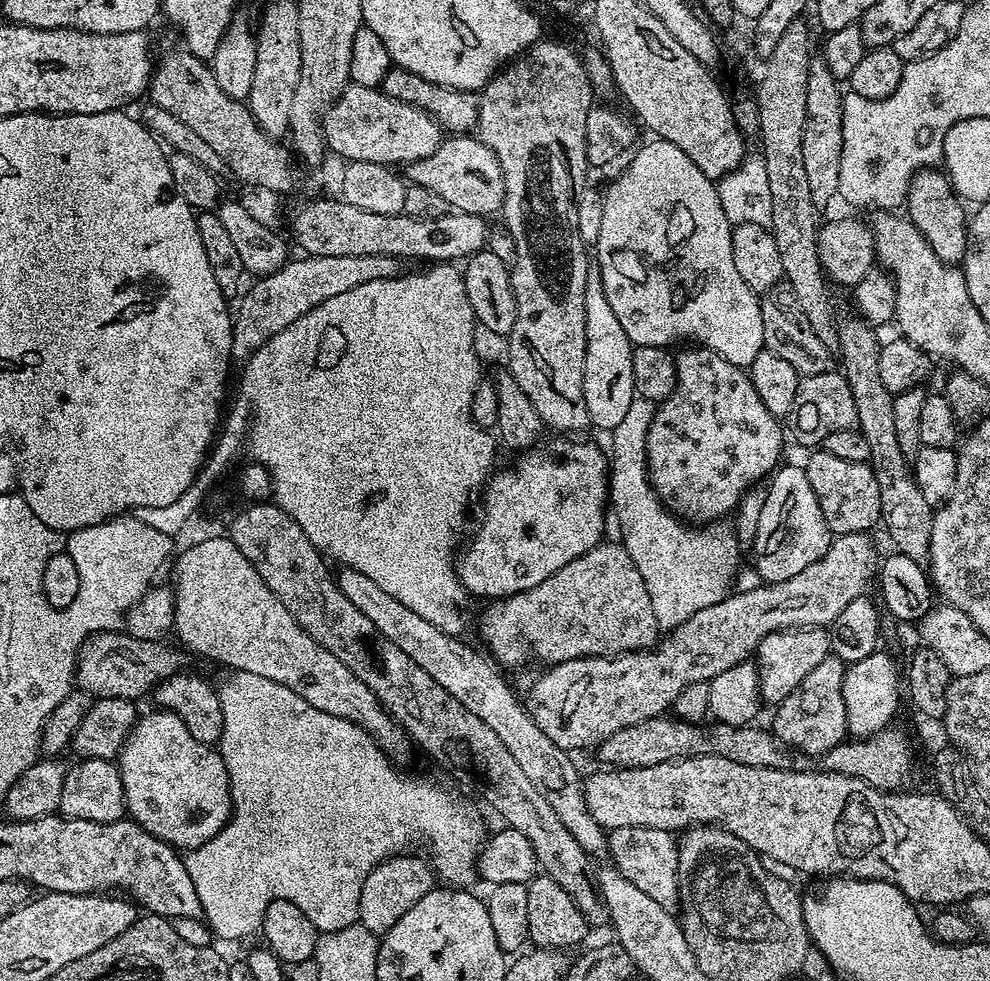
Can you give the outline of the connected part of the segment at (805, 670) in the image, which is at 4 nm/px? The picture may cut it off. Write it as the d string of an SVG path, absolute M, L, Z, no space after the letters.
M788 628L784 632L766 634L754 653L754 663L760 673L760 699L765 705L779 706L794 690L798 682L822 662L832 651L832 637L823 628Z

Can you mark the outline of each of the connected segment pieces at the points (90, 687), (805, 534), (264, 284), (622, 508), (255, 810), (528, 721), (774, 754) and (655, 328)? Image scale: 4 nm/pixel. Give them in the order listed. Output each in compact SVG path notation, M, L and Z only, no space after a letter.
M124 630L93 632L76 656L75 687L93 698L139 701L139 696L144 696L147 692L149 695L166 678L185 671L185 653L179 647L176 648L171 648L168 642L134 638Z
M803 467L784 468L771 477L770 485L766 488L767 496L762 506L761 518L758 519L757 538L754 555L756 554L756 572L761 581L777 584L794 578L794 574L802 574L806 566L818 562L822 554L832 545L832 531L826 526L826 518L822 518L822 506L818 506L818 498L814 498L814 490L810 486L810 478Z
M303 255L287 261L283 267L268 276L257 279L248 292L243 293L238 314L233 319L231 354L233 361L244 362L286 326L292 325L302 314L314 306L321 305L327 298L344 294L354 286L366 282L380 281L399 275L399 259L390 255Z
M637 394L633 395L630 402L630 410L626 410L626 415L622 417L622 422L618 422L616 428L611 429L610 436L612 436L612 452L610 448L610 475L608 477L608 494L610 497L611 511L618 518L620 523L620 531L622 533L622 543L625 550L630 554L630 558L634 562L634 566L638 566L638 574L642 574L642 578L646 582L646 590L650 594L652 599L652 605L654 606L654 614L656 620L660 623L661 629L671 630L684 624L686 618L690 618L698 610L706 610L706 606L714 606L718 602L722 602L733 591L734 585L732 585L732 579L736 576L736 559L742 556L742 549L739 542L736 540L736 531L733 525L728 522L708 522L703 526L692 526L696 528L687 528L683 524L683 519L677 518L669 509L664 507L664 503L660 501L660 497L656 495L655 490L652 488L652 481L648 479L648 455L646 454L646 434L650 430L650 422L654 418L656 413L657 401L650 398L640 397Z
M232 672L221 684L218 684L220 702L222 704L222 738L218 751L230 778L230 794L232 795L232 814L228 821L200 848L189 848L183 853L182 859L186 866L186 874L190 874L190 882L194 882L194 890L198 893L198 902L202 902L203 921L212 930L213 937L224 940L244 940L261 931L264 923L264 911L270 902L275 900L289 900L314 922L317 933L323 934L342 930L346 926L357 923L360 919L360 899L362 898L362 882L384 860L392 856L407 853L415 844L428 844L432 851L430 864L435 875L441 881L452 886L468 886L473 879L477 879L476 857L484 846L486 831L484 820L480 812L472 804L467 804L456 792L448 788L439 788L432 780L424 776L403 776L395 768L393 761L377 746L375 740L366 734L354 722L346 722L346 718L334 718L334 714L326 714L322 710L314 710L310 702L298 698L294 690L281 684L270 682L266 678L258 678L258 674L249 672Z
M347 566L339 570L336 574L339 589L350 602L354 602L354 606L358 606L358 610L362 610L362 614L366 614L366 618L370 618L370 622L374 622L377 632L390 638L390 642L394 642L394 646L398 646L398 650L402 650L408 660L418 662L418 666L422 666L422 670L426 670L426 674L430 674L430 678L434 678L442 690L454 694L454 698L458 698L458 702L462 702L470 714L478 714L478 718L482 718L482 722L486 722L486 726L490 726L490 730L502 738L506 750L514 754L514 762L518 762L526 778L534 782L538 791L547 795L554 814L558 814L566 830L574 834L574 842L578 842L578 846L582 846L588 856L603 857L608 851L608 832L598 826L598 822L594 822L586 806L584 780L572 761L575 759L564 749L554 746L554 742L550 742L550 738L538 730L521 697L519 700L512 693L511 686L504 681L501 669L483 651L475 652L464 638L444 632L438 626L426 622L426 618L414 614L414 610L408 606L402 606L402 602L386 594L378 582L366 578L366 574Z
M667 715L655 716L646 722L638 722L634 726L626 726L626 730L618 730L618 734L610 734L595 749L594 755L601 760L601 765L618 768L641 768L642 766L658 766L667 760L683 760L686 756L717 756L730 758L730 762L742 762L742 766L758 766L759 768L792 768L793 749L787 748L781 740L767 727L756 728L752 724L721 724L719 722L693 722L671 718Z
M652 138L649 141L649 144L642 145L641 143L631 153L632 161L625 166L624 173L604 192L602 231L598 234L598 242L594 246L594 260L595 263L596 260L600 263L598 279L604 288L606 302L610 302L618 322L622 322L622 330L626 330L626 338L633 346L668 348L678 343L679 340L688 340L684 342L695 342L697 345L714 350L722 358L726 358L726 362L747 369L754 362L754 358L758 358L758 354L765 351L762 310L760 309L761 297L752 292L750 286L746 286L746 282L742 282L742 277L739 276L738 269L734 266L733 225L728 223L726 214L722 214L722 202L718 202L716 185L708 179L706 174L702 174L702 170L698 170L698 166L694 166L694 162L690 162L690 158L686 158L686 154L682 154L682 150L678 150L678 146L659 138Z

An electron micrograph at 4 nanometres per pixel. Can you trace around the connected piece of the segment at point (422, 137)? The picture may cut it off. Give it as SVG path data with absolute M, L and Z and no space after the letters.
M349 82L324 114L324 142L327 151L337 152L344 162L361 160L389 166L407 166L434 154L441 139L442 129L434 118L370 86Z

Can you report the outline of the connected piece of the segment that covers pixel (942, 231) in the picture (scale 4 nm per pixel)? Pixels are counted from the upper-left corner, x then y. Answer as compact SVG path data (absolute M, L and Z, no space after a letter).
M935 167L922 168L915 173L908 187L907 208L907 219L930 242L930 248L938 254L940 261L949 266L959 265L966 254L970 216L967 211L964 213L965 201L956 195L947 175Z

